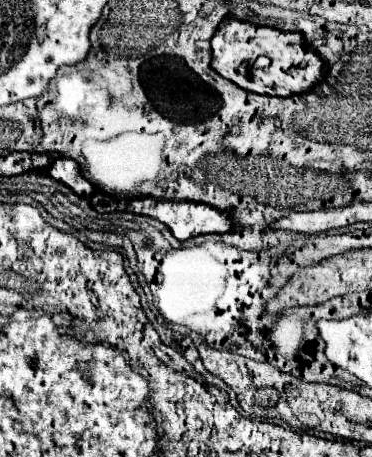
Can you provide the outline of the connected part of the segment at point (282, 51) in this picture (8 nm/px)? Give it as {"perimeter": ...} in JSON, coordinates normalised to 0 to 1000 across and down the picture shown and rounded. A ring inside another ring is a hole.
{"perimeter":[[[621,35],[599,39],[594,57],[578,66],[567,83],[567,109],[567,149],[589,166],[632,179],[642,193],[685,206],[782,210],[825,201],[868,171],[868,158],[879,158],[868,131],[809,101],[809,74],[755,70],[718,57],[685,57],[664,44],[637,44]],[[691,123],[718,123],[728,140],[718,149],[685,149],[680,136]]]}

